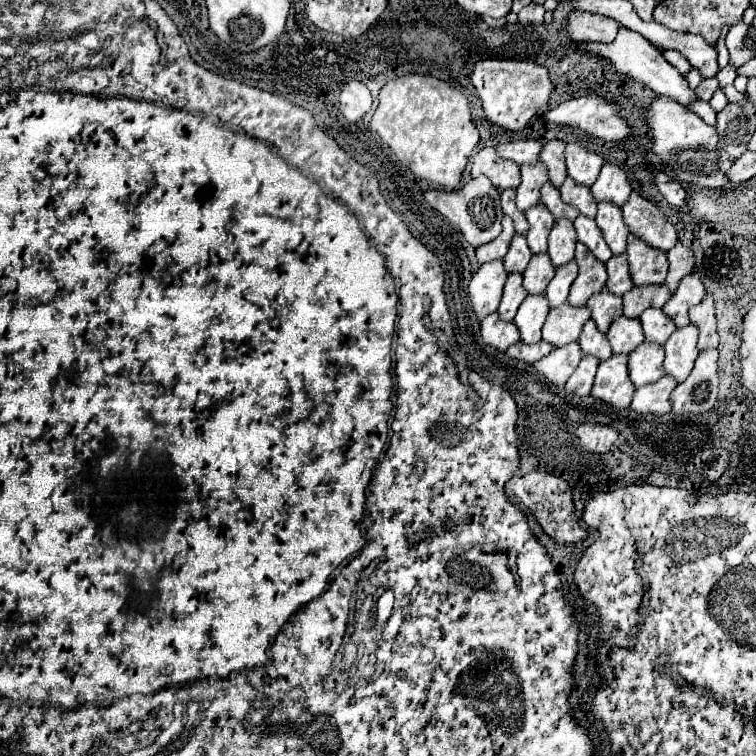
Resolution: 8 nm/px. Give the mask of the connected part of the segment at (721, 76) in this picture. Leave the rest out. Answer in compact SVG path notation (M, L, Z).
M726 65L722 71L718 71L716 79L718 79L720 87L728 87L728 85L732 85L734 79L736 79L736 69L734 69L732 65Z

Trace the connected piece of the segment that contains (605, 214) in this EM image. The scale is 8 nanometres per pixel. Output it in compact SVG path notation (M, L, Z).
M598 203L596 225L600 227L600 231L614 255L626 253L626 237L630 235L630 231L622 221L620 207L616 207L612 203Z

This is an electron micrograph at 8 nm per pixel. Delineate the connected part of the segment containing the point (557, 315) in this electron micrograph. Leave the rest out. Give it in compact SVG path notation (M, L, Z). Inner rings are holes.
M564 303L562 307L550 309L548 319L542 327L542 339L552 347L564 347L580 339L582 327L590 319L588 307L570 307Z

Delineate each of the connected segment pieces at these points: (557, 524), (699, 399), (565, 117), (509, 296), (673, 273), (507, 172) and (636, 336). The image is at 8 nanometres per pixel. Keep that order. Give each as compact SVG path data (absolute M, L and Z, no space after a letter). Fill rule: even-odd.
M536 469L536 471L530 471L522 477L518 477L512 483L512 495L516 497L516 501L520 505L524 505L526 509L530 509L534 513L542 531L548 537L552 537L556 541L556 545L568 545L568 543L576 543L576 541L582 541L588 537L586 529L572 529L572 521L570 521L572 513L574 513L572 491L564 479Z
M706 349L698 355L690 377L680 383L672 393L672 413L708 413L716 405L718 395L718 373L716 373L716 349Z
M580 97L560 103L542 115L546 123L580 129L604 141L622 141L628 137L628 123L618 115L618 107L600 97Z
M518 273L508 275L506 285L504 285L504 297L502 297L502 303L498 307L498 315L502 317L502 321L512 321L520 303L526 297L528 297L528 293L522 287L522 275L518 275Z
M676 243L672 251L668 251L668 263L670 263L670 271L668 271L664 285L670 289L670 293L674 293L678 289L680 279L692 273L692 267L694 267L692 251L684 247L682 243Z
M486 147L472 157L472 175L486 175L498 191L516 189L520 183L520 167L500 159L492 147Z
M624 315L612 323L612 327L606 335L608 335L610 347L616 355L630 355L630 351L634 351L634 347L638 347L644 341L640 321L626 319Z

